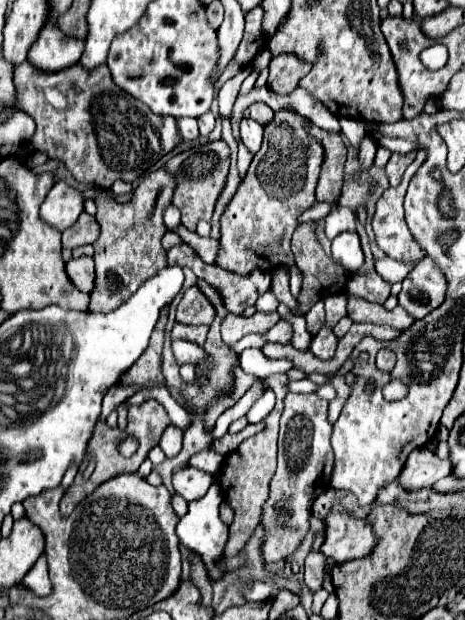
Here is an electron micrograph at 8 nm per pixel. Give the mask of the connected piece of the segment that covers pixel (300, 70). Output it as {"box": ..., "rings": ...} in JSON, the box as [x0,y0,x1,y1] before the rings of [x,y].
{"box":[269,56,311,94],"rings":[[[277,56],[269,64],[269,88],[277,94],[289,94],[297,88],[299,78],[303,78],[309,70],[311,66],[297,60],[297,56]]]}

